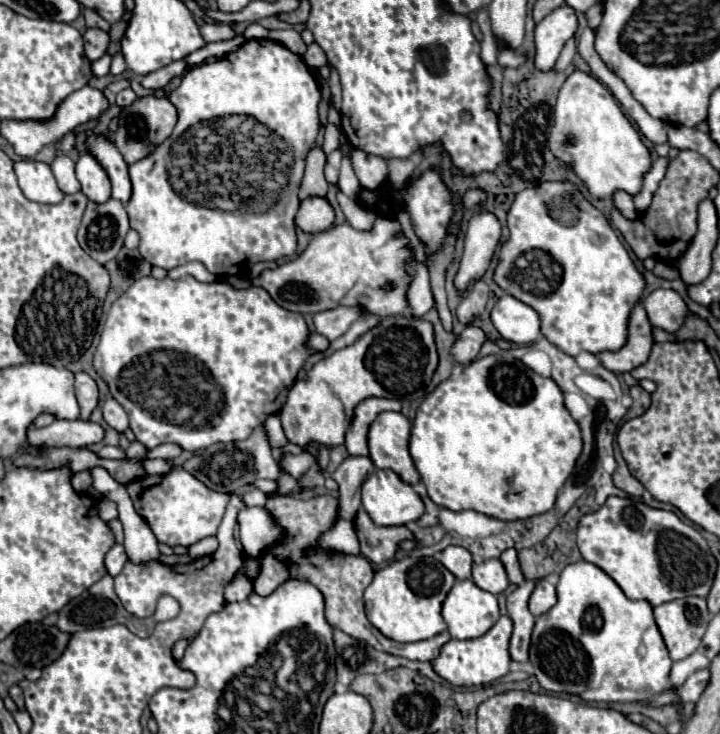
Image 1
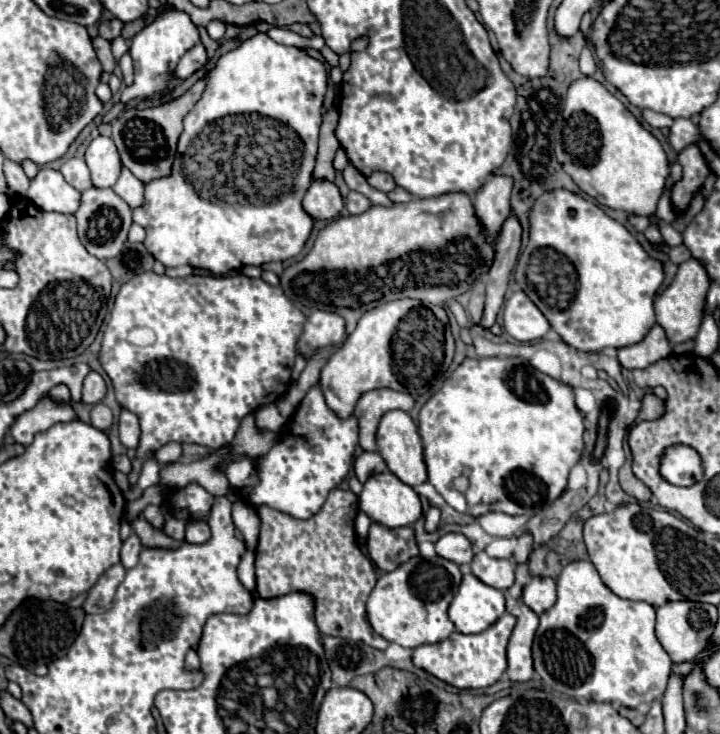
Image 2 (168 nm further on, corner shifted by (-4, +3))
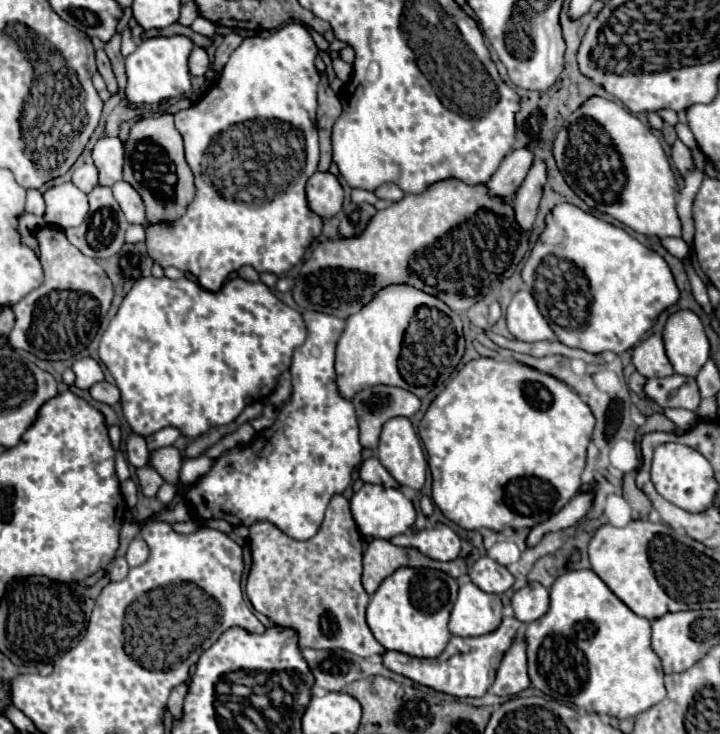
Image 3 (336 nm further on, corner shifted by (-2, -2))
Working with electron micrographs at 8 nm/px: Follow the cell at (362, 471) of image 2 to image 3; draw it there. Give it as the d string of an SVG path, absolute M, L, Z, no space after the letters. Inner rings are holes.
M375 457L363 461L359 473L361 473L361 479L363 479L365 483L379 483L379 485L383 485L383 487L395 487L395 489L401 487L401 485L389 475L389 471L379 463L379 459L375 459Z

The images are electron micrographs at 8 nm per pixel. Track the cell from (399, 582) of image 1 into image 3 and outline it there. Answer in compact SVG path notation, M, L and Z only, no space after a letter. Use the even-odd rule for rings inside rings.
M401 567L371 595L367 605L367 625L375 639L391 651L411 657L433 659L447 647L449 613L457 599L457 581L443 571Z

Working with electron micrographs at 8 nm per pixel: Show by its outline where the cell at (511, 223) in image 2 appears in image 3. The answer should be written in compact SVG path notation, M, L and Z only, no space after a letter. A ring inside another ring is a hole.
M535 159L525 181L523 181L523 185L519 187L519 191L515 195L515 219L527 231L535 221L539 201L541 201L541 191L545 187L545 179L547 179L545 161Z

